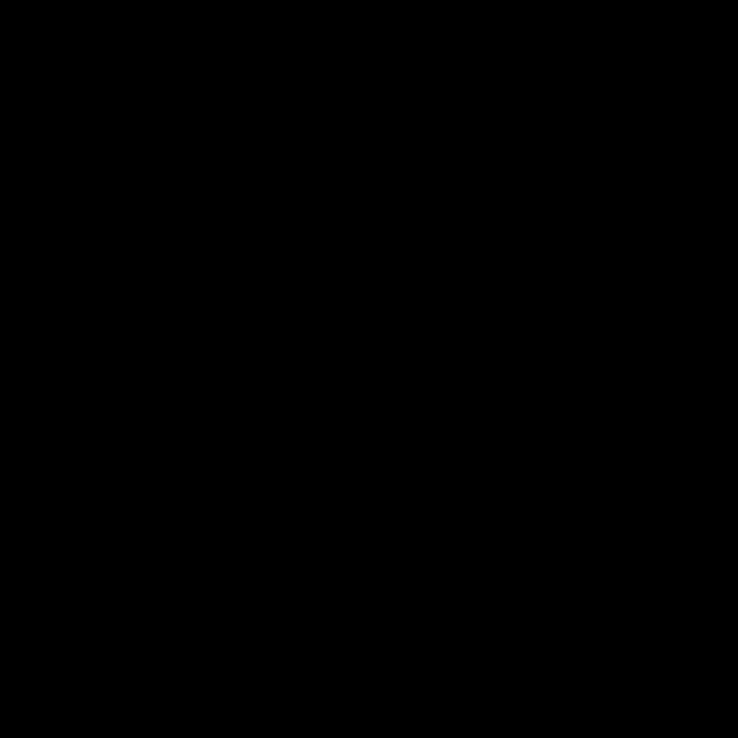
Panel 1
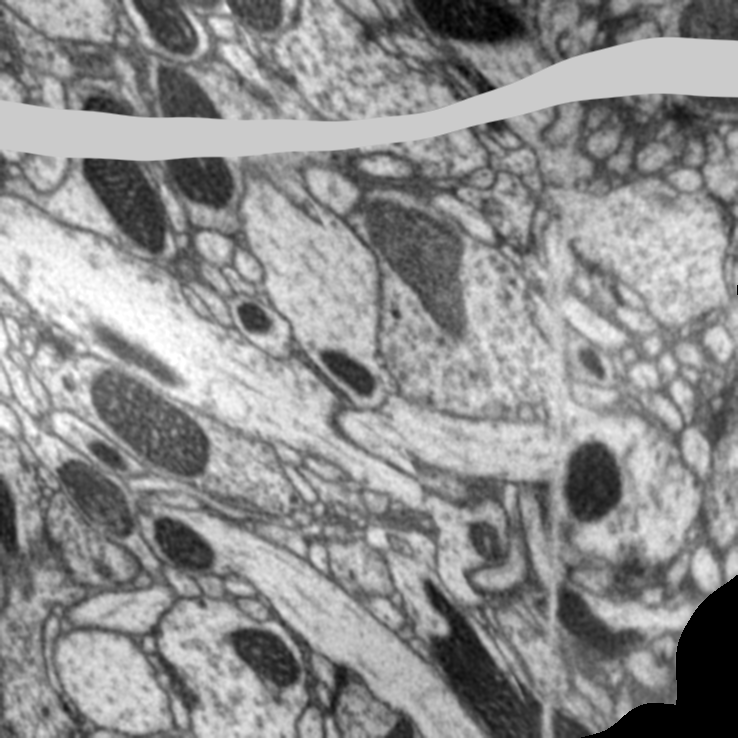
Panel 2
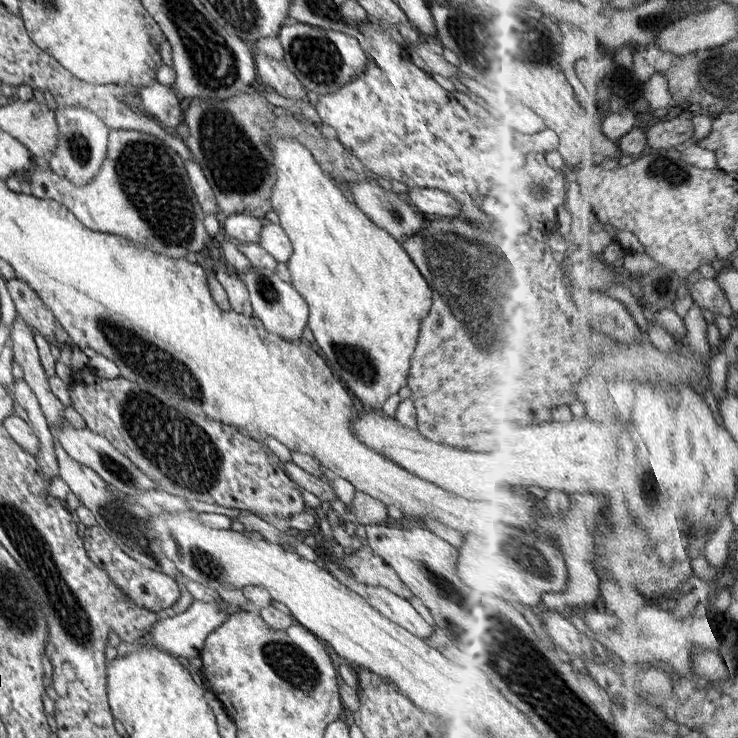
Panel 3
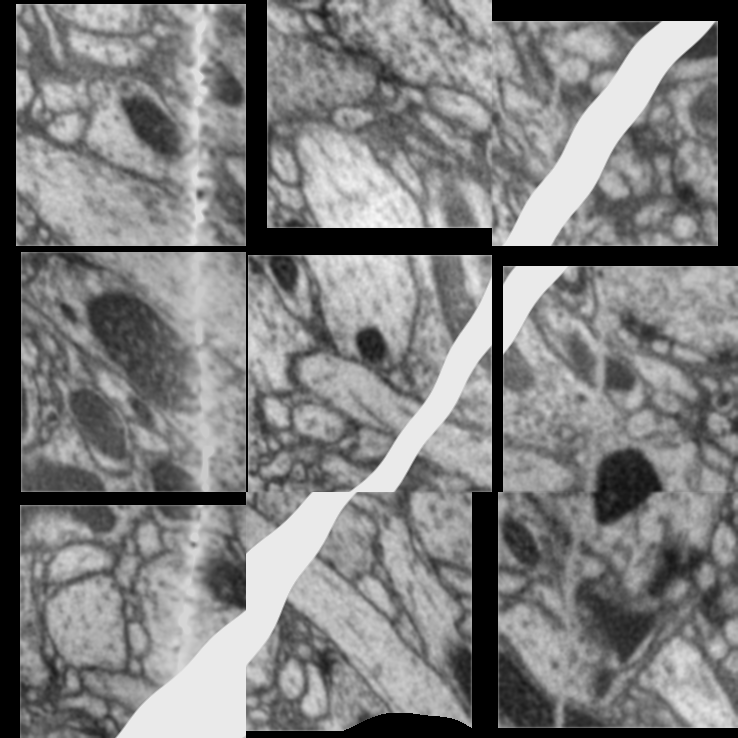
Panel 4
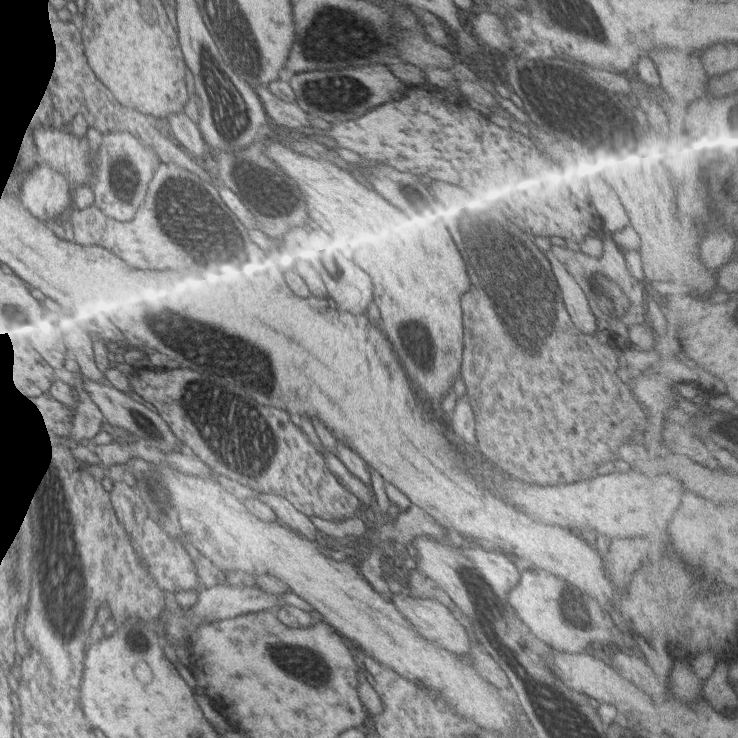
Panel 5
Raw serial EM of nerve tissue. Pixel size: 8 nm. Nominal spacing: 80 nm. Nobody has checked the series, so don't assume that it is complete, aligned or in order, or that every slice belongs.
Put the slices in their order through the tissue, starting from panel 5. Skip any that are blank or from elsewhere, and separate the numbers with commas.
5, 3, 2, 4

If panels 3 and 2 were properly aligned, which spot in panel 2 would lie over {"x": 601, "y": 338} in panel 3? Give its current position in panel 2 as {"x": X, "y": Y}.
{"x": 578, "y": 379}

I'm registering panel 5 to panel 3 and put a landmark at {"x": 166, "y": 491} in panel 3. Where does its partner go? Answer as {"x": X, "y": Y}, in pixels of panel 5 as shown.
{"x": 210, "y": 469}

